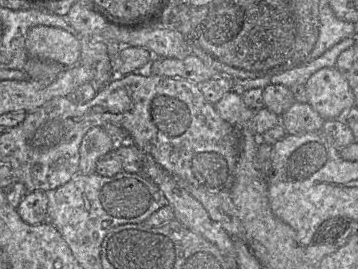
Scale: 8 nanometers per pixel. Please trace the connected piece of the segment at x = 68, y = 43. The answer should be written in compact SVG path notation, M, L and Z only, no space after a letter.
M44 25L34 26L28 31L25 48L29 57L54 61L66 68L78 64L81 55L80 41L74 35Z

